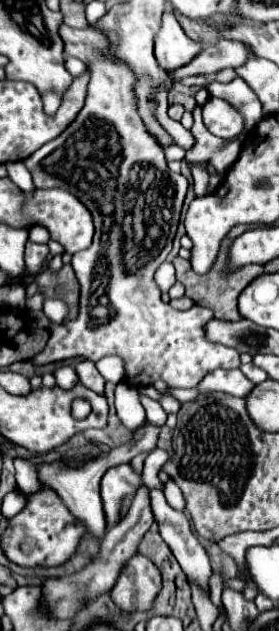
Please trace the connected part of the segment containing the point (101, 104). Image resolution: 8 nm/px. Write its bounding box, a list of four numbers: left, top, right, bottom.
[23,24,239,388]

